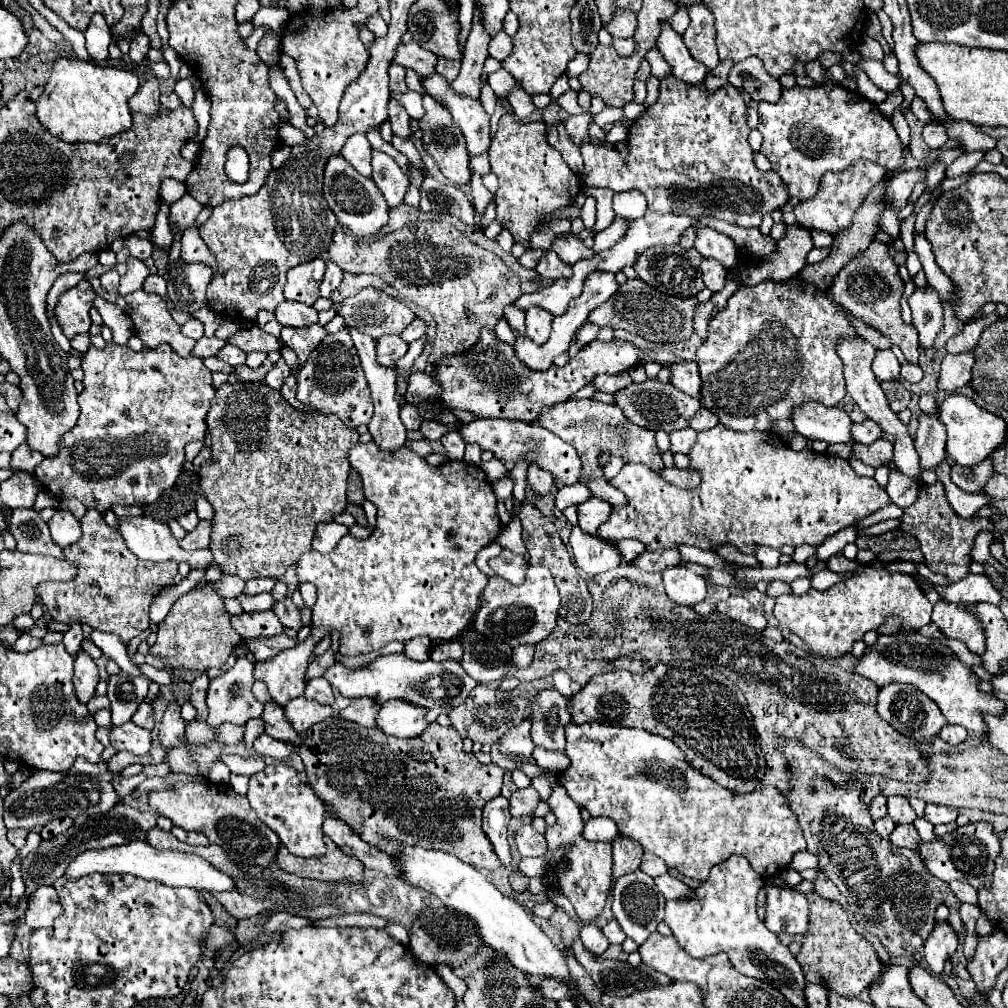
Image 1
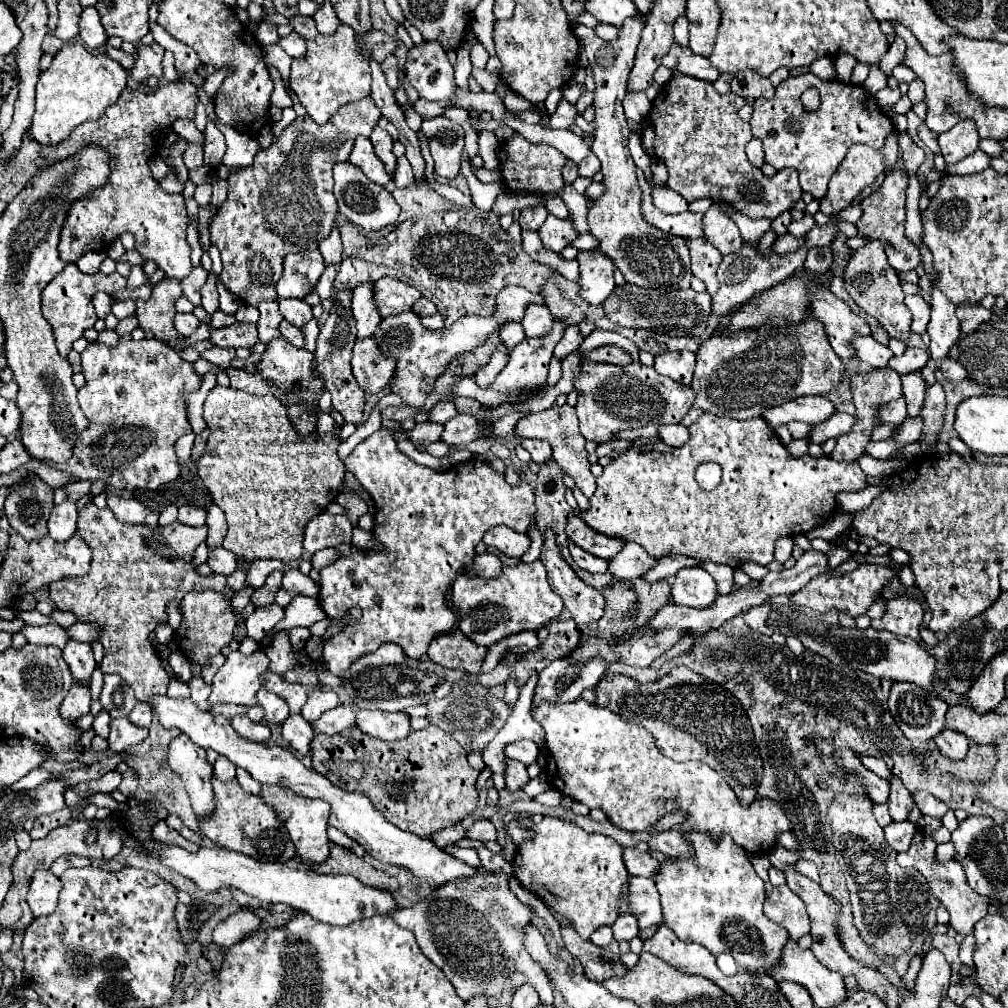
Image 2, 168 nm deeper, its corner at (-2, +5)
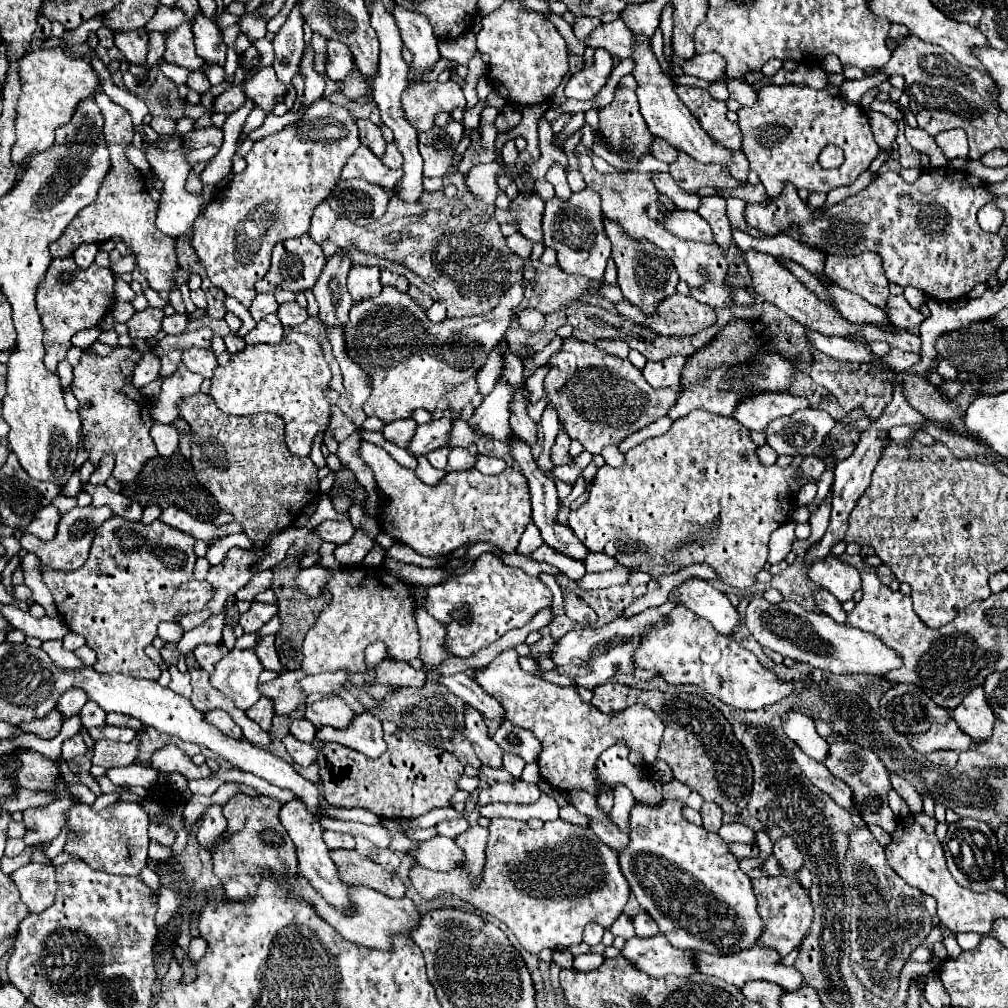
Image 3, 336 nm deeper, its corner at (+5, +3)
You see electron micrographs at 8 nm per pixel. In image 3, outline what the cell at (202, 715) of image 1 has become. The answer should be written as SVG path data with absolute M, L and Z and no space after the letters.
M202 644L194 650L194 656L196 656L196 662L200 664L200 668L212 672L214 670L214 664L226 656L228 648L224 644Z

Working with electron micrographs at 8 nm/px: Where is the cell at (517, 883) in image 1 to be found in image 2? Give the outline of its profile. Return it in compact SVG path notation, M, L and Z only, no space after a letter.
M357 726L335 736L315 734L311 740L313 768L331 784L347 792L365 794L371 804L397 828L431 838L435 832L455 826L477 810L475 788L479 770L467 762L467 752L449 732L437 726L411 732L405 740L383 742L365 736Z

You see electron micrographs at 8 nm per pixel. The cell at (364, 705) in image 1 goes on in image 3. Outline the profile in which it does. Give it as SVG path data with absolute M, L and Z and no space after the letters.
M294 718L294 720L290 720L288 732L300 742L314 742L316 728L310 722L306 722L306 718Z

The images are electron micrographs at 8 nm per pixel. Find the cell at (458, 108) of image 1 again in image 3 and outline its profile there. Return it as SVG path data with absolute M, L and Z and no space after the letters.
M392 2L390 12L400 28L404 46L414 54L414 60L410 64L410 74L408 74L410 84L414 84L416 76L430 70L436 64L436 60L440 58L438 40L436 40L432 26L424 14L406 10L394 2Z

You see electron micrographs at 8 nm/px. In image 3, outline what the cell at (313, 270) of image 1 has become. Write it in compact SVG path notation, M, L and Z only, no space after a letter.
M302 234L300 238L290 238L286 242L280 242L272 250L272 266L266 272L264 278L256 282L258 292L276 292L280 290L292 290L292 292L302 292L302 290L312 290L314 282L318 280L318 274L322 272L322 266L326 262L326 256L322 252L322 246L318 246L310 234Z

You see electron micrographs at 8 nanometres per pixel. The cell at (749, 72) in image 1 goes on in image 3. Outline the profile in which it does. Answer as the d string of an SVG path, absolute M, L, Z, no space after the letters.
M730 80L728 82L730 98L740 102L740 106L752 106L756 102L756 90L746 80Z

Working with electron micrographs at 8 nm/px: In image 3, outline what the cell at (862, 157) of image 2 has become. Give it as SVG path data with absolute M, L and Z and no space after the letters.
M866 112L870 126L874 128L874 138L882 150L888 150L896 138L896 122L880 112Z

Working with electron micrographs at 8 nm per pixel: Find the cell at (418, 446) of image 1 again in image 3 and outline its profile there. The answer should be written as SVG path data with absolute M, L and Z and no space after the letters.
M444 446L444 448L438 448L438 450L430 452L426 458L428 458L428 462L430 462L434 468L444 468L444 466L446 466L446 460L448 460L448 452L450 452L450 448Z

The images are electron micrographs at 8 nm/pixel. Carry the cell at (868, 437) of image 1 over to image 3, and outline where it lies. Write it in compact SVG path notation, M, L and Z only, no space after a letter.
M816 408L796 410L790 416L776 418L764 430L766 444L780 456L812 456L824 442L826 434L836 426L834 418Z

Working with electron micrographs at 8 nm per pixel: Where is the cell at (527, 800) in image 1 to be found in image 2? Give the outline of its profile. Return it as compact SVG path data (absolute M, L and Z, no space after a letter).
M505 758L507 762L507 772L505 772L505 780L507 780L507 790L509 792L519 792L531 778L527 774L527 768L525 764L517 762L517 760L511 760L511 758Z

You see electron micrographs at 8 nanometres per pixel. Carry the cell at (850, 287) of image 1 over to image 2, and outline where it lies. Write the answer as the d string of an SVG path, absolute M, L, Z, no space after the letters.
M871 240L867 246L855 250L845 266L845 290L849 296L857 302L859 308L863 308L869 316L877 318L881 326L889 332L891 338L897 338L901 342L909 342L911 336L911 312L905 308L905 294L901 290L897 272L889 266L885 246L879 240Z

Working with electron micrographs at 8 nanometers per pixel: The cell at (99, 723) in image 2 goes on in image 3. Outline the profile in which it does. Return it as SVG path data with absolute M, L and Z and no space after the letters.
M142 726L136 732L136 738L128 744L120 744L120 742L112 742L112 740L98 740L94 744L94 756L92 756L92 764L104 766L104 768L114 768L114 766L130 766L136 762L138 756L138 746L140 746L140 736L144 734Z

